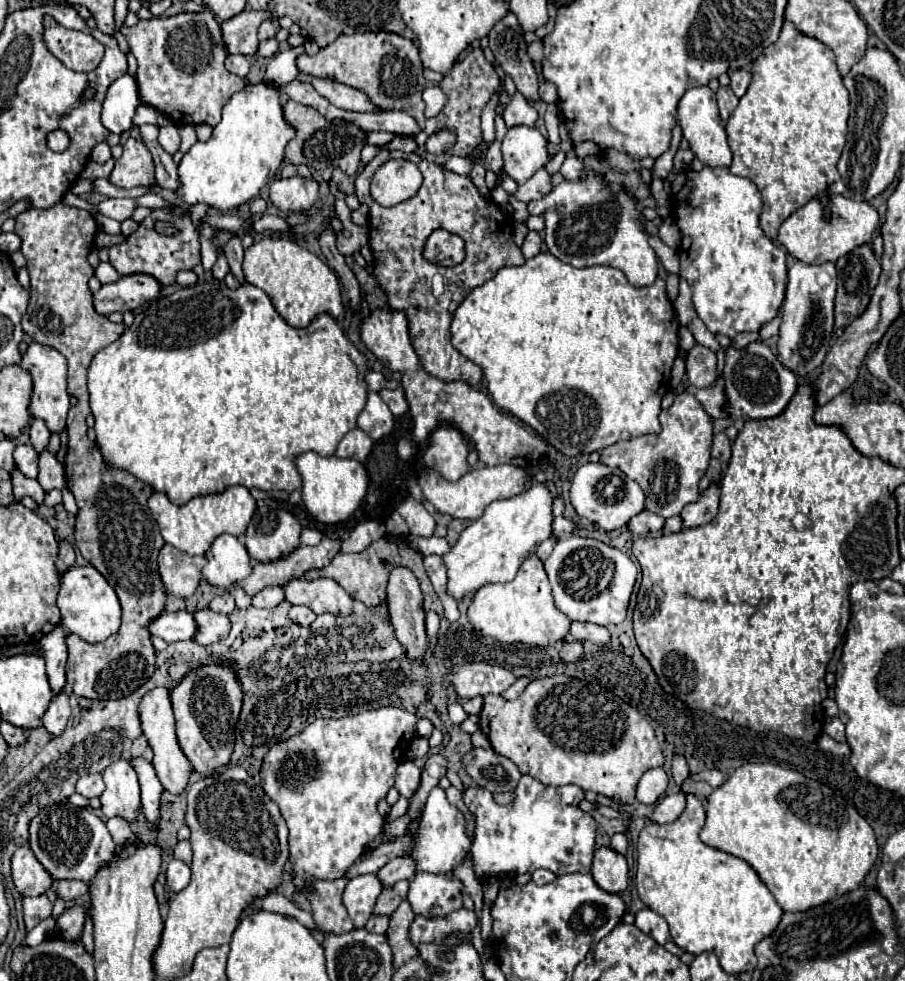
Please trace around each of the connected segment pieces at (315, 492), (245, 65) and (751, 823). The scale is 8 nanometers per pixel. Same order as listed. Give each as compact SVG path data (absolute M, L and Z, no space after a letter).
M305 452L297 456L297 470L303 478L303 504L323 524L337 524L341 520L347 520L365 498L367 472L365 466L353 458L325 458L315 452Z
M229 54L227 60L225 60L225 66L227 66L229 72L233 72L233 74L237 74L241 78L245 78L249 74L249 62L247 62L245 56L233 56L233 54Z
M773 762L737 768L729 780L707 798L707 822L701 830L701 840L711 848L745 860L771 890L783 912L805 912L841 894L849 894L849 890L857 890L879 854L873 828L851 804L825 784Z

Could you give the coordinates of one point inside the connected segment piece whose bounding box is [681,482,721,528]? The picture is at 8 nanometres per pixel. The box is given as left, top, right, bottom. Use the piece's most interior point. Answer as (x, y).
(704, 510)

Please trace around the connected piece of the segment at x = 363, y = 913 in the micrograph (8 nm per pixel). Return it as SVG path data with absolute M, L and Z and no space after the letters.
M363 874L347 882L343 890L343 906L347 908L355 928L363 928L367 924L381 890L383 886L375 874Z

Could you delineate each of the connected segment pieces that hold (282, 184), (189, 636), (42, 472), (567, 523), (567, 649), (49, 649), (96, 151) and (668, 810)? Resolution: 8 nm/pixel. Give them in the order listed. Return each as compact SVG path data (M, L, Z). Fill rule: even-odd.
M279 178L271 182L269 198L283 212L307 212L319 194L319 184L313 178Z
M177 610L165 612L155 618L149 626L149 632L161 636L165 642L179 642L179 640L193 640L197 634L197 624L191 610Z
M43 450L39 454L39 476L37 476L37 480L43 486L43 490L51 490L51 488L61 490L65 486L63 464L59 464L55 460L55 454L51 454L49 450Z
M557 516L555 524L553 524L553 532L561 534L561 532L573 532L575 530L575 522L565 518L565 516Z
M571 642L571 644L563 644L561 650L561 660L563 662L575 662L579 656L583 654L583 642Z
M57 626L53 632L45 634L39 640L43 660L47 664L47 676L53 694L59 694L65 686L65 662L67 662L67 646L65 646L65 630Z
M99 142L99 144L91 150L91 160L97 162L97 164L105 164L109 158L111 158L111 152L109 152L109 144L107 144L107 142Z
M675 792L669 796L663 796L657 804L657 808L653 810L651 820L659 822L659 824L667 824L679 818L679 814L685 810L685 792Z

